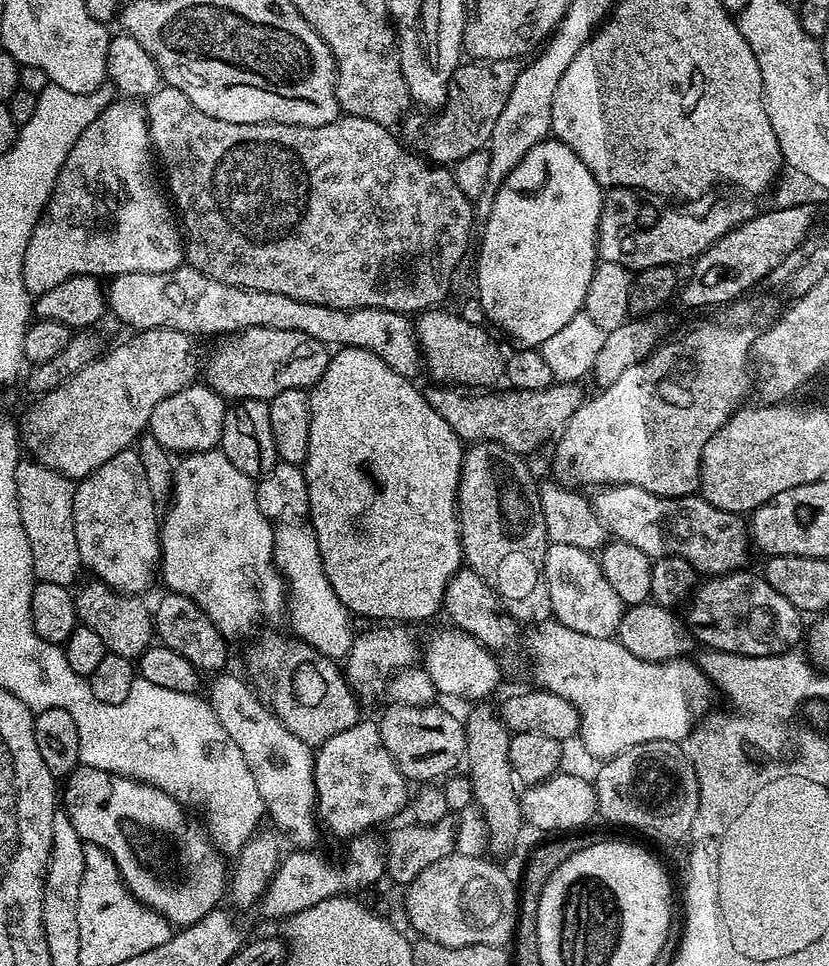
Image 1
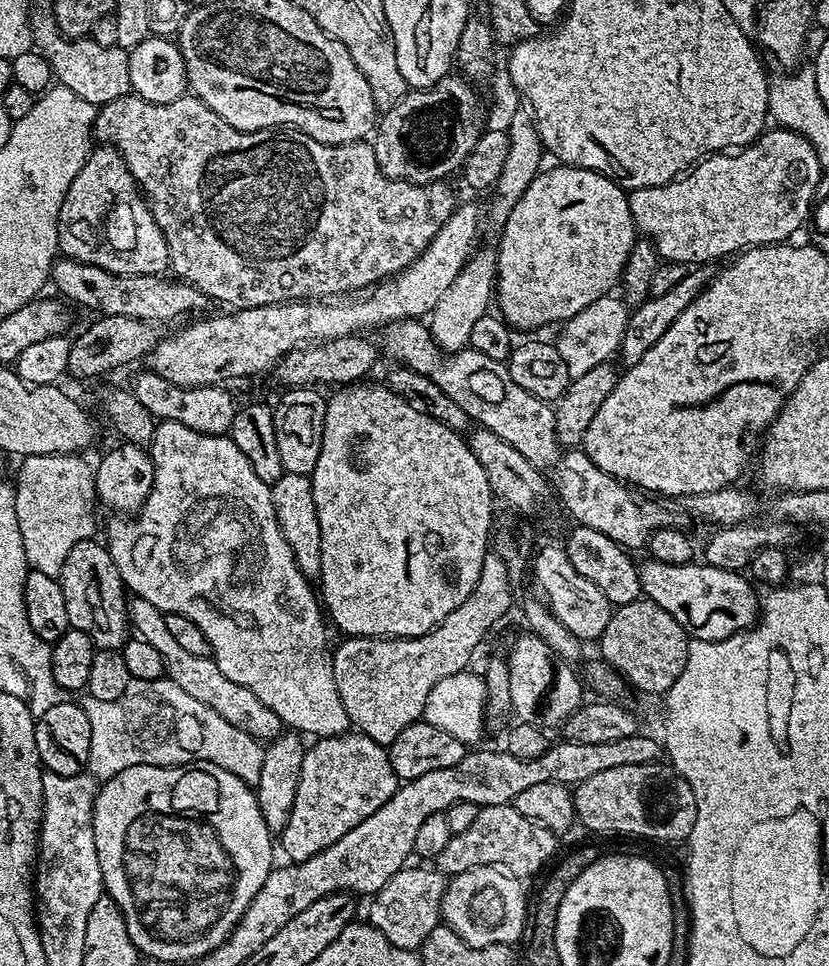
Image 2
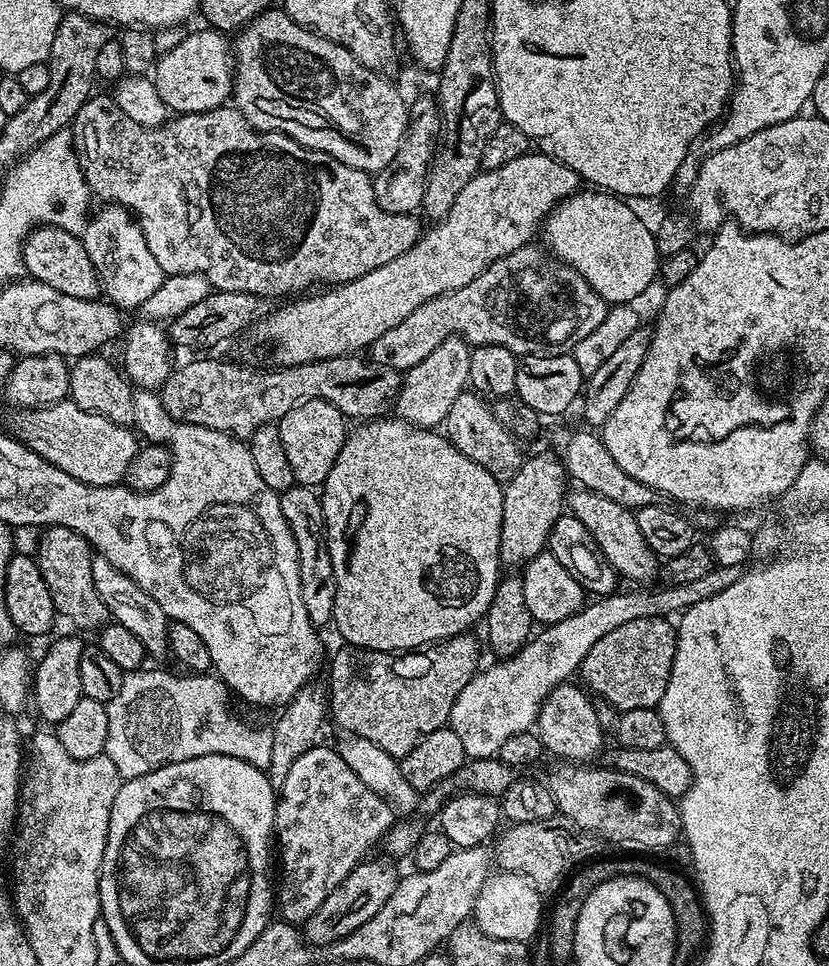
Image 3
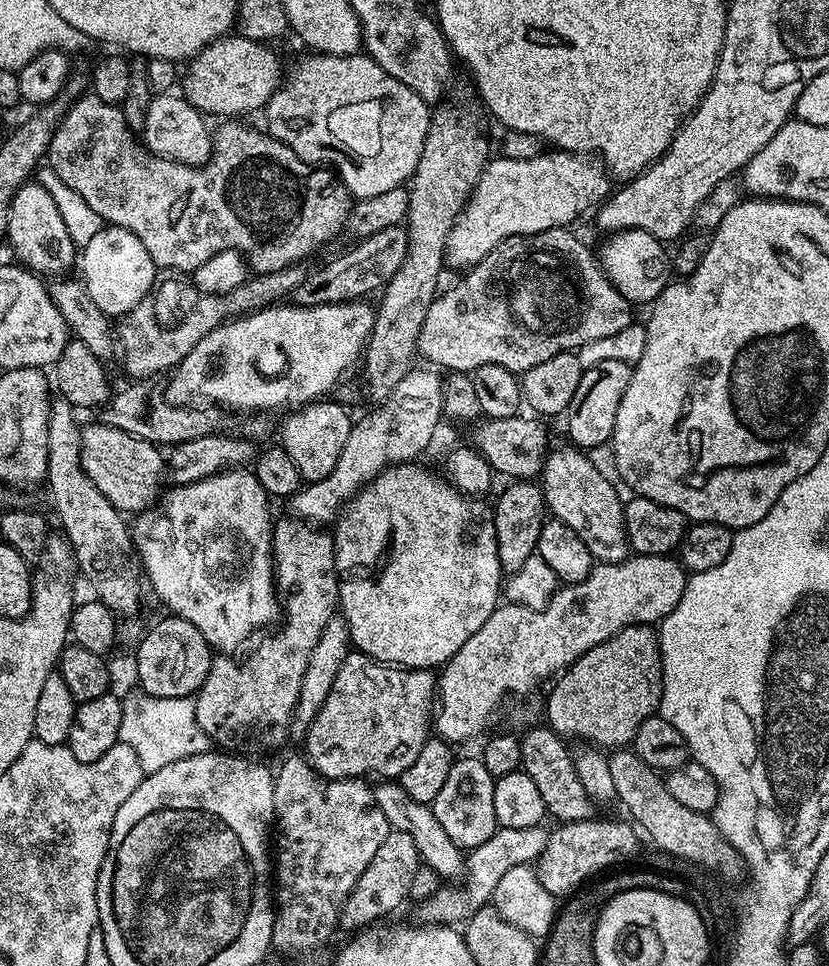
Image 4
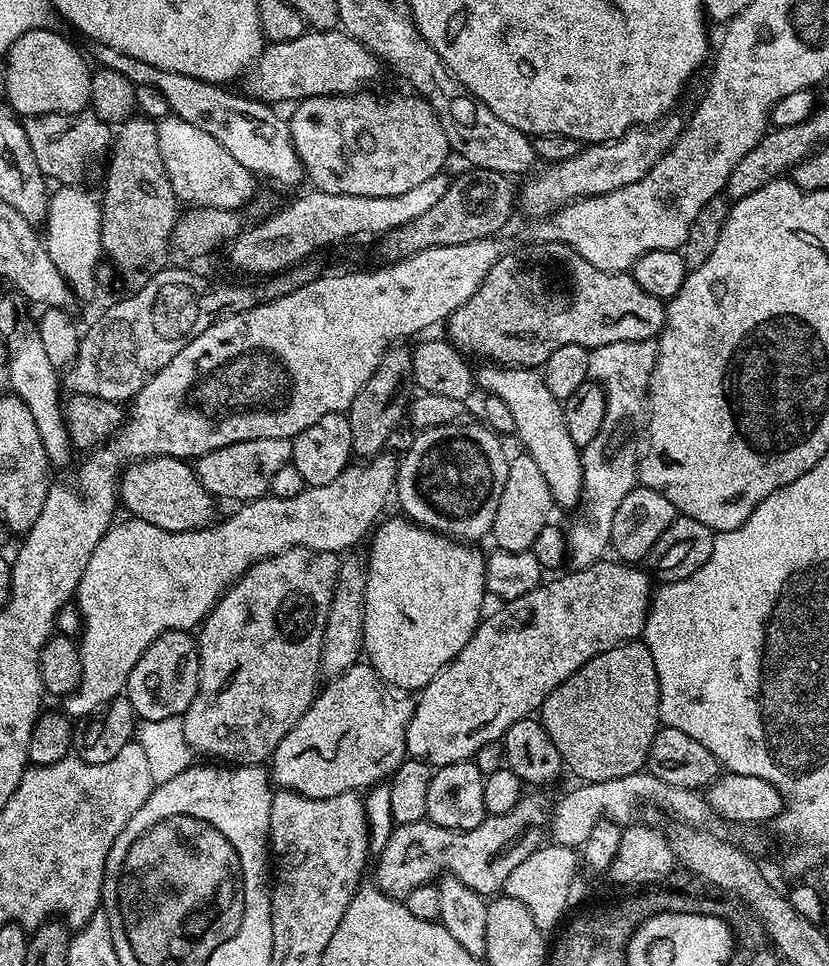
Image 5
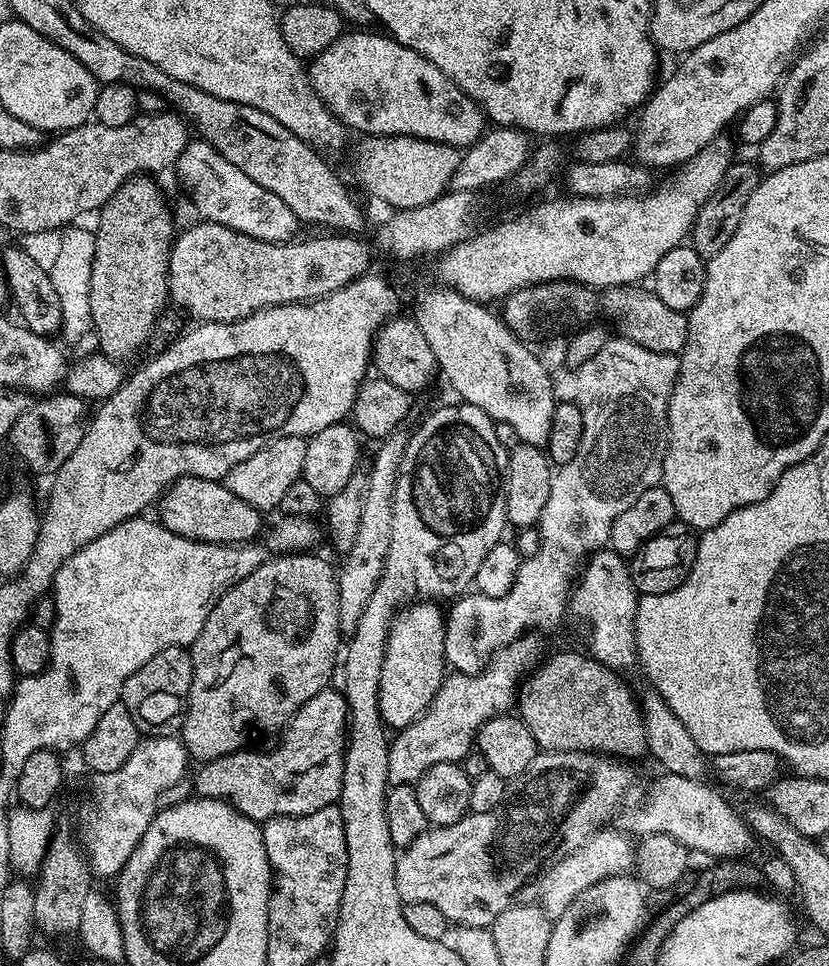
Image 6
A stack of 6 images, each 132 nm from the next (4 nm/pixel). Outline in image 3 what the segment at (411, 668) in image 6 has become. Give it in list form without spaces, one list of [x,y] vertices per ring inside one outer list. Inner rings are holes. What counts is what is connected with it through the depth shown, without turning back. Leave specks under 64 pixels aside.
[[[372,418],[367,422],[360,422],[356,429],[349,431],[344,438],[344,445],[338,450],[338,458],[334,462],[334,466],[330,466],[330,474],[326,474],[322,491],[319,493],[322,502],[322,514],[324,515],[324,533],[328,535],[328,553],[330,554],[330,562],[334,562],[334,578],[336,579],[336,597],[334,598],[334,614],[332,615],[332,624],[334,628],[340,631],[340,636],[345,645],[354,648],[368,648],[372,652],[391,652],[393,654],[403,654],[409,650],[420,650],[425,646],[435,645],[437,642],[443,642],[450,639],[451,636],[463,636],[476,623],[483,621],[488,614],[488,607],[496,593],[496,585],[502,579],[502,565],[500,563],[499,554],[499,538],[502,534],[502,512],[503,512],[503,496],[504,488],[501,481],[496,480],[487,470],[482,470],[482,466],[478,466],[478,462],[470,462],[470,458],[466,458],[466,454],[462,454],[452,445],[452,441],[447,435],[441,434],[439,431],[431,428],[418,428],[414,424],[408,424],[405,420],[399,418],[391,418],[392,420],[384,420],[388,418]]]

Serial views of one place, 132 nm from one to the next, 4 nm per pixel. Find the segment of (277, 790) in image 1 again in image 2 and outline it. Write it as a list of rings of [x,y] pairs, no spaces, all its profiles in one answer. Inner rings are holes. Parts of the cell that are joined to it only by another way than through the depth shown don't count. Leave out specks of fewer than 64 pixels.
[[[129,599],[128,602],[128,622],[134,629],[135,635],[141,640],[150,642],[158,654],[162,654],[164,663],[164,676],[174,682],[174,686],[186,690],[190,698],[198,698],[198,702],[206,702],[222,718],[226,718],[234,726],[244,728],[261,742],[271,742],[280,735],[282,725],[278,714],[270,710],[270,706],[262,706],[262,702],[251,690],[246,690],[246,686],[238,686],[238,682],[230,682],[222,670],[218,670],[216,661],[211,655],[199,656],[190,654],[182,645],[170,635],[170,630],[166,630],[164,621],[165,613],[158,610],[158,606],[150,606],[150,602],[145,600]]]

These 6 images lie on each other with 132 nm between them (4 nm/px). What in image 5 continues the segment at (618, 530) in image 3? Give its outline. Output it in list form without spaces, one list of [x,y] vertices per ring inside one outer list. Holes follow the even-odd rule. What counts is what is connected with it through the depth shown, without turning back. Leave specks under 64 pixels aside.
[[[489,363],[488,368],[477,367],[474,380],[480,384],[489,396],[502,398],[516,427],[514,436],[524,443],[523,451],[542,469],[546,483],[550,485],[553,505],[557,509],[572,508],[581,503],[584,487],[582,486],[582,466],[580,465],[581,449],[576,447],[570,430],[566,430],[564,406],[561,401],[550,394],[543,375],[534,368],[510,368]]]

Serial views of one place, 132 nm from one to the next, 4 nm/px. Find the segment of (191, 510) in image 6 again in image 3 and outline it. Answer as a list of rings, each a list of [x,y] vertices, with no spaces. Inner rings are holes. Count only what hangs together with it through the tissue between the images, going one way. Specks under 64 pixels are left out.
[[[70,398],[39,408],[26,408],[17,413],[12,420],[12,428],[10,427],[11,435],[34,450],[34,454],[46,458],[46,462],[58,466],[58,470],[66,470],[70,478],[78,478],[78,482],[86,482],[90,486],[110,486],[121,483],[127,477],[128,467],[130,462],[134,462],[138,447],[137,433],[131,427],[110,422],[110,418],[99,416],[96,412],[82,410]]]

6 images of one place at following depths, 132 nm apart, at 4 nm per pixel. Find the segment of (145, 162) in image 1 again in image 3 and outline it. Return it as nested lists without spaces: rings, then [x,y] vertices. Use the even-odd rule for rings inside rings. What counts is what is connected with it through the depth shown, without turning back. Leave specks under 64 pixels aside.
[[[104,206],[101,212],[93,211],[84,228],[82,239],[90,262],[100,276],[103,295],[121,310],[139,309],[162,286],[165,273],[158,266],[158,258],[150,254],[150,246],[131,212],[119,206]]]

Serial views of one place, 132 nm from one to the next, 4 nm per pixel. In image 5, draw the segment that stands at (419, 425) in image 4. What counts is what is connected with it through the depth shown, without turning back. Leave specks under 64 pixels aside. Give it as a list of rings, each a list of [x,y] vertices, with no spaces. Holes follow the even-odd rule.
[[[381,454],[379,456],[373,456],[367,462],[349,463],[348,467],[342,470],[342,474],[338,474],[338,478],[334,478],[334,482],[326,482],[326,486],[314,486],[313,488],[306,486],[302,490],[302,494],[294,494],[294,498],[277,498],[277,496],[269,494],[266,496],[260,496],[256,500],[250,500],[250,501],[241,503],[239,507],[237,507],[240,509],[238,509],[237,512],[233,514],[233,516],[226,517],[225,520],[221,522],[221,524],[219,524],[219,522],[216,522],[207,528],[197,528],[196,531],[194,532],[171,532],[170,530],[162,530],[162,526],[150,526],[150,522],[142,522],[141,520],[137,520],[135,518],[124,518],[128,520],[122,521],[123,519],[121,519],[119,522],[113,523],[112,527],[109,528],[107,534],[105,534],[102,537],[102,539],[100,539],[100,541],[98,542],[98,546],[94,546],[94,550],[90,554],[90,562],[86,562],[86,570],[82,574],[82,578],[80,579],[79,586],[77,586],[76,588],[76,595],[74,597],[74,603],[76,607],[80,609],[80,618],[82,621],[82,631],[78,637],[78,643],[80,646],[80,657],[82,658],[82,670],[84,671],[84,673],[82,674],[80,678],[80,685],[76,688],[75,692],[72,692],[70,693],[70,695],[63,697],[63,700],[62,700],[62,704],[64,704],[62,705],[63,711],[67,713],[69,717],[83,718],[83,717],[92,715],[93,712],[99,712],[100,709],[103,708],[105,704],[108,704],[110,701],[112,701],[112,699],[114,699],[115,696],[121,695],[121,693],[123,693],[125,689],[127,689],[128,679],[130,678],[130,670],[134,670],[134,666],[138,662],[138,658],[142,658],[142,654],[150,646],[150,642],[154,642],[155,640],[157,640],[158,637],[160,637],[160,635],[163,634],[163,632],[170,632],[170,631],[183,632],[185,630],[195,629],[197,625],[199,625],[201,622],[204,621],[204,619],[206,619],[209,612],[212,611],[213,606],[216,605],[217,600],[219,600],[220,597],[223,596],[224,593],[227,592],[228,589],[231,588],[232,585],[235,584],[236,581],[239,580],[240,577],[243,576],[244,573],[248,571],[249,567],[255,564],[257,560],[265,560],[266,558],[270,558],[271,556],[277,556],[278,554],[282,554],[288,548],[309,548],[310,550],[314,550],[315,552],[334,552],[337,554],[344,554],[344,553],[347,553],[349,550],[352,550],[352,549],[347,550],[347,548],[354,547],[355,544],[358,543],[359,540],[362,539],[364,535],[365,535],[364,536],[364,539],[365,539],[365,537],[367,537],[369,533],[373,531],[374,525],[377,523],[377,521],[381,519],[380,511],[382,511],[383,508],[387,506],[388,500],[390,504],[390,497],[393,495],[394,489],[396,487],[396,469],[398,467],[398,460],[395,455],[393,457],[388,456],[388,455],[389,454]]]

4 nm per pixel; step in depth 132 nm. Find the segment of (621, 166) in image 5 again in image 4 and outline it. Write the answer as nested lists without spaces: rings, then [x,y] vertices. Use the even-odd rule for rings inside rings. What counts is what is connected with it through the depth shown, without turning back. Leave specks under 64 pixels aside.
[[[548,150],[526,161],[515,161],[514,158],[504,155],[498,160],[489,159],[484,173],[478,178],[476,189],[468,197],[468,203],[460,211],[456,225],[448,235],[444,247],[447,267],[460,268],[459,270],[473,268],[478,262],[482,262],[482,258],[486,258],[486,254],[490,254],[490,250],[494,250],[494,246],[498,246],[504,240],[515,236],[533,236],[551,228],[568,228],[587,208],[595,209],[603,204],[613,191],[613,181],[599,163],[591,164],[588,160],[591,159],[563,150]]]

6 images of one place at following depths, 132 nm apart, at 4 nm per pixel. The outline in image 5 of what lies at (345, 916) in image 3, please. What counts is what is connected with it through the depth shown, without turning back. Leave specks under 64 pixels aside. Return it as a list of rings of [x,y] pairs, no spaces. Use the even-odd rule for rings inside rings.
[[[524,794],[514,806],[514,810],[501,816],[485,815],[484,821],[474,826],[474,830],[469,832],[455,832],[433,824],[427,818],[409,824],[395,825],[386,846],[374,860],[374,868],[376,864],[375,887],[388,896],[403,898],[410,894],[410,890],[414,890],[414,886],[433,883],[441,874],[447,873],[447,875],[458,878],[466,886],[470,886],[470,890],[474,890],[479,896],[495,897],[503,889],[506,878],[510,878],[510,874],[545,843],[546,829],[549,824],[550,804],[548,806],[540,796]]]

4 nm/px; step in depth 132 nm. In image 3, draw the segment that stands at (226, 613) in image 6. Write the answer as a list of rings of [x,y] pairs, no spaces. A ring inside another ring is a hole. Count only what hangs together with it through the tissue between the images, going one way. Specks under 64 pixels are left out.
[[[295,483],[286,491],[279,493],[279,498],[282,514],[298,546],[300,585],[302,586],[302,598],[306,602],[306,614],[310,614],[313,624],[317,626],[331,625],[336,597],[336,579],[334,578],[334,562],[330,562],[328,553],[328,535],[324,533],[322,502],[317,489],[305,488],[303,484]]]

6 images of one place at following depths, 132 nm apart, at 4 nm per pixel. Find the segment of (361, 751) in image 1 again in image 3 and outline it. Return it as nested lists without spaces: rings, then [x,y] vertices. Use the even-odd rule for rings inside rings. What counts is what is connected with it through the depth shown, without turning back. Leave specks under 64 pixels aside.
[[[317,746],[306,750],[294,766],[290,766],[290,774],[286,774],[286,782],[278,789],[276,802],[276,827],[274,840],[280,843],[280,888],[278,884],[278,916],[285,924],[303,926],[308,919],[330,898],[330,894],[343,880],[369,855],[368,852],[376,844],[376,839],[383,837],[394,823],[394,809],[382,797],[374,794],[346,762],[336,753],[335,747]]]

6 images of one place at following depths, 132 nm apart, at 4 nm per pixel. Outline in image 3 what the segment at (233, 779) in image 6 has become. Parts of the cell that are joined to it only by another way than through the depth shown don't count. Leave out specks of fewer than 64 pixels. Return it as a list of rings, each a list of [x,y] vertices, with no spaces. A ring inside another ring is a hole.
[[[472,634],[463,636],[451,636],[450,639],[437,643],[435,646],[425,647],[423,650],[409,650],[403,654],[393,654],[391,652],[372,652],[368,648],[354,648],[351,646],[340,646],[336,653],[331,653],[330,668],[332,664],[332,673],[328,676],[328,688],[332,691],[332,700],[330,696],[330,716],[336,719],[336,724],[345,733],[361,736],[362,738],[370,738],[370,742],[374,742],[382,750],[386,750],[386,754],[397,758],[410,754],[410,750],[414,750],[414,746],[418,746],[418,742],[426,734],[434,734],[434,730],[445,727],[452,713],[452,707],[456,701],[456,695],[462,690],[462,686],[466,686],[466,682],[470,682],[470,678],[475,676],[478,671],[478,663],[480,660],[480,644],[472,637]]]

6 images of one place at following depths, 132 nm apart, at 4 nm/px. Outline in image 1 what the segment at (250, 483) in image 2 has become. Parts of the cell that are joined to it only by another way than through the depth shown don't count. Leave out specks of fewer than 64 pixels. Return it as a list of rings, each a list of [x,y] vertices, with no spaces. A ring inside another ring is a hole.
[[[194,452],[181,460],[184,461],[181,464],[179,461],[174,468],[168,513],[165,516],[163,513],[160,526],[159,579],[164,579],[168,592],[188,596],[202,606],[225,640],[235,642],[243,636],[251,637],[260,620],[276,620],[286,612],[286,585],[274,559],[276,534],[273,521],[267,520],[262,510],[258,510],[253,477],[242,474],[224,452]]]

